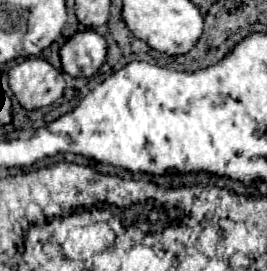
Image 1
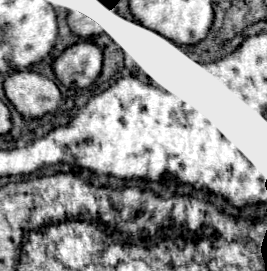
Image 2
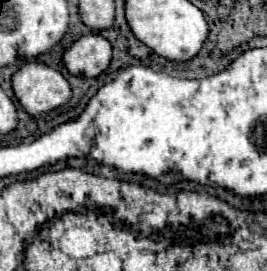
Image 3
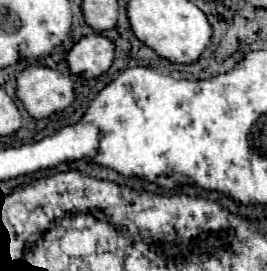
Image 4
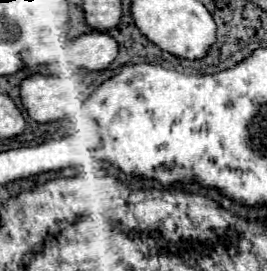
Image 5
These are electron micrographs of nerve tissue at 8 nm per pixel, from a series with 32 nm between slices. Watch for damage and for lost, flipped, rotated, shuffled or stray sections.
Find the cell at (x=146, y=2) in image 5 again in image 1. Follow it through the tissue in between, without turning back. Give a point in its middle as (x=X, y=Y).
(x=159, y=17)

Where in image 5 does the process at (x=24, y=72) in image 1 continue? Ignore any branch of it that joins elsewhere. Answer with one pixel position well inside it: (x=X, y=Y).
(x=48, y=99)

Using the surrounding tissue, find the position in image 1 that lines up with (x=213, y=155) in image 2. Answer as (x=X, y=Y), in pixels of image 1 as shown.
(x=222, y=143)

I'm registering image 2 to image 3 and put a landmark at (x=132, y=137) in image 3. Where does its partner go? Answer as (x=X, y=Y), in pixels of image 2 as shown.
(x=125, y=147)

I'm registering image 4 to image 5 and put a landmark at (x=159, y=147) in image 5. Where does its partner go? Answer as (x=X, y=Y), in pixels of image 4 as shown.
(x=159, y=154)

